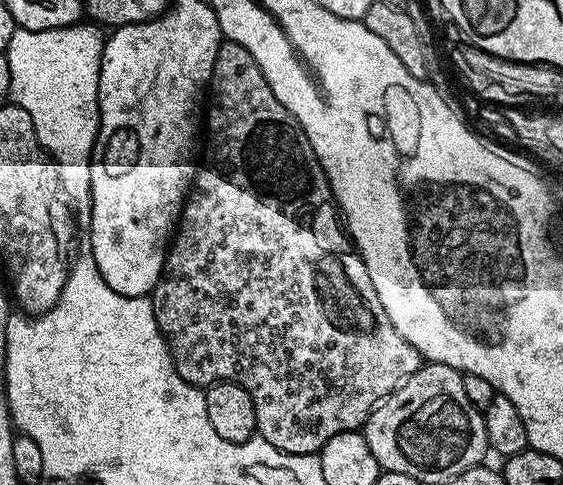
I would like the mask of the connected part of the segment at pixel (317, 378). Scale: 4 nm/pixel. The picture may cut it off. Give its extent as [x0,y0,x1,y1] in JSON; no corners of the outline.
[149,39,425,454]

